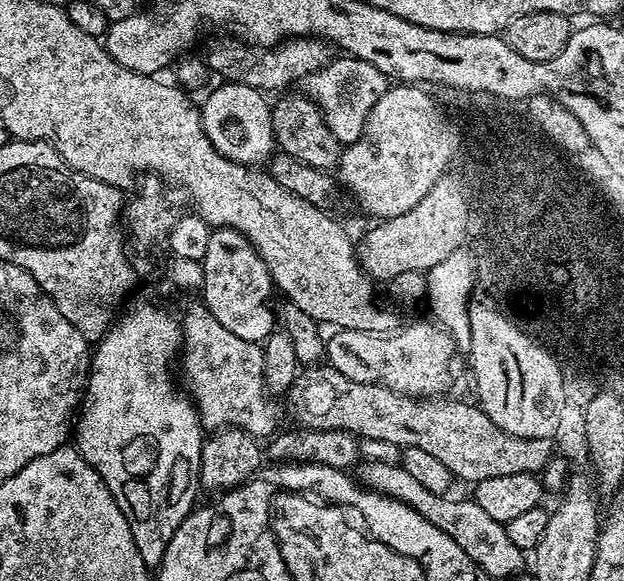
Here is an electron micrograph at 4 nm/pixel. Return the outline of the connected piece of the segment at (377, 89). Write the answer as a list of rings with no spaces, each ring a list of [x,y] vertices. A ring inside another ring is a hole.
[[[350,55],[339,56],[315,73],[304,77],[301,89],[319,106],[327,126],[339,140],[340,146],[346,147],[363,137],[363,131],[367,128],[368,115],[373,111],[379,98],[387,94],[389,78],[381,71],[377,71],[373,63],[365,63]]]

